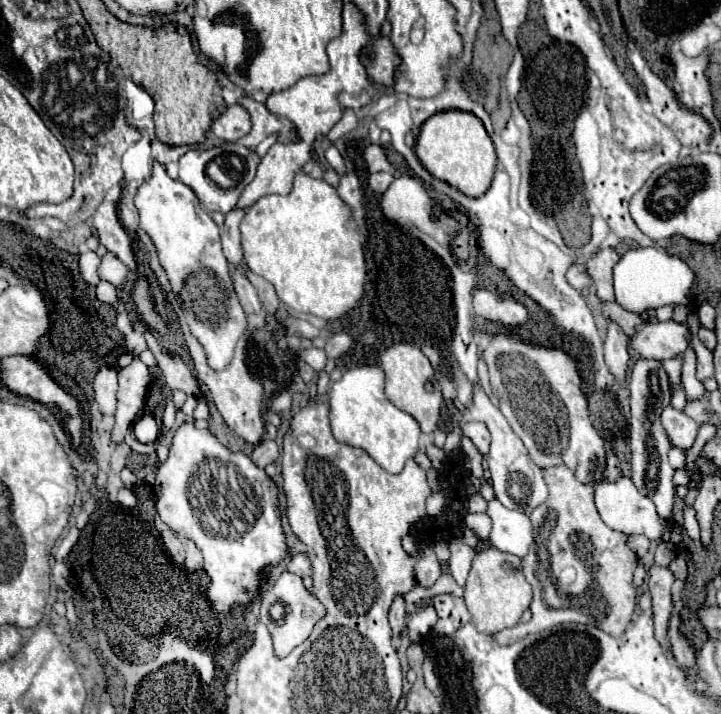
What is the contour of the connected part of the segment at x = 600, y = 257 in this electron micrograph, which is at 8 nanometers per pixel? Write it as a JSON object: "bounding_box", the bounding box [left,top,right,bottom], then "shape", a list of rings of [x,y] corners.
{"bounding_box":[588,247,618,301],"shape":[[[604,247],[598,253],[594,253],[588,263],[588,275],[592,277],[592,283],[596,287],[596,295],[602,301],[614,301],[614,291],[612,291],[612,267],[616,265],[618,253],[612,247]]]}

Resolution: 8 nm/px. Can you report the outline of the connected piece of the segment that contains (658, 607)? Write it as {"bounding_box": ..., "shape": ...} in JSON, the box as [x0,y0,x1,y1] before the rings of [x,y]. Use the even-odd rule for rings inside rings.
{"bounding_box":[648,565,674,651],"shape":[[[652,565],[648,569],[648,587],[650,587],[650,595],[652,595],[656,637],[666,651],[670,651],[666,631],[668,631],[668,619],[670,619],[670,611],[672,611],[672,585],[674,585],[674,575],[670,569],[658,567],[658,565]]]}

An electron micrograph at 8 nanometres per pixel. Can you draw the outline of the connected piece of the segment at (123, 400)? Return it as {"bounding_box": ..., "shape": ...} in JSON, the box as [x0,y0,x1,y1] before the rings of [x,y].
{"bounding_box":[112,357,150,445],"shape":[[[136,357],[132,365],[118,371],[118,409],[116,409],[116,423],[112,429],[112,443],[122,445],[126,433],[130,431],[132,423],[144,409],[144,397],[150,385],[150,371],[148,367]]]}

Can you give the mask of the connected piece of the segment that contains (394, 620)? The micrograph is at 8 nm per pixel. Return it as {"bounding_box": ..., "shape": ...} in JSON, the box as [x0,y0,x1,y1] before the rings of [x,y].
{"bounding_box":[390,595,406,635],"shape":[[[396,595],[390,605],[390,627],[394,635],[400,635],[404,629],[404,617],[406,617],[406,601],[404,595]]]}

